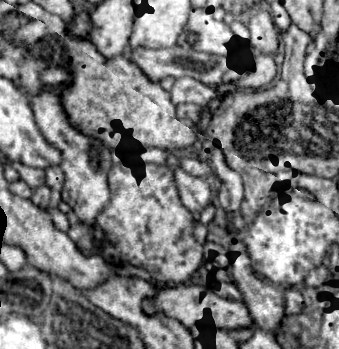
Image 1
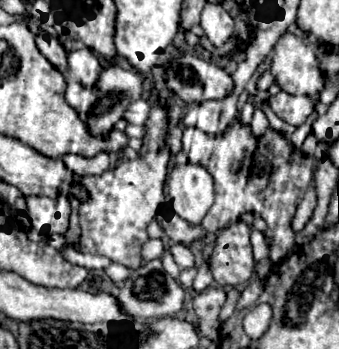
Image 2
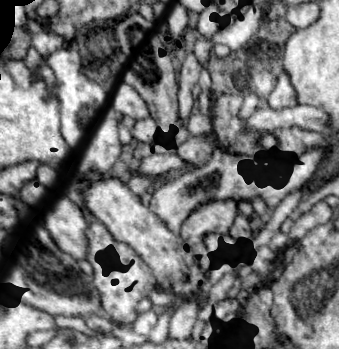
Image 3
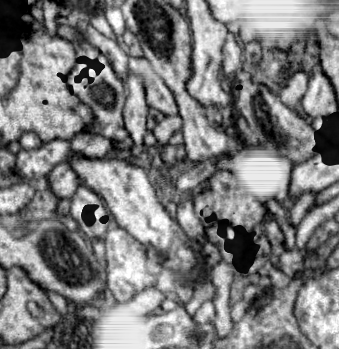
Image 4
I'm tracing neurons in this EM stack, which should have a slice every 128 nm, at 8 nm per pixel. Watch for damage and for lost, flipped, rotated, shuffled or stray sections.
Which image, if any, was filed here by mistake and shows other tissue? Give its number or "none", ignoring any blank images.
none

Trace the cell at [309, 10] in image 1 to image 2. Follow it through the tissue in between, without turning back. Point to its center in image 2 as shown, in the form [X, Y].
[295, 68]

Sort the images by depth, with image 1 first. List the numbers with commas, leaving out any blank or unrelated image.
1, 2, 4, 3

